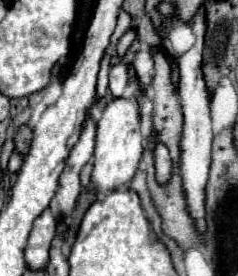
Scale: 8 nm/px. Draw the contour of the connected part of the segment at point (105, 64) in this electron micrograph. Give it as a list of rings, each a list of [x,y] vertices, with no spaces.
[[[107,49],[107,55],[101,61],[101,71],[99,71],[99,79],[97,79],[97,99],[101,99],[107,93],[107,81],[109,81],[109,59],[111,59],[111,49]]]

